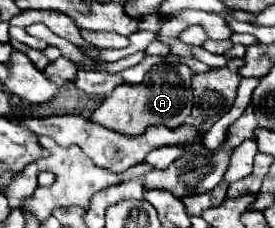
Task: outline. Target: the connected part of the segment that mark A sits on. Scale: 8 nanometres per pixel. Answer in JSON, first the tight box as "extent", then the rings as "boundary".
{"extent":[90,63,192,137],"boundary":[[[182,63],[154,65],[146,73],[142,83],[138,83],[138,85],[124,83],[124,85],[116,87],[112,91],[112,95],[106,97],[100,103],[100,107],[92,113],[90,121],[104,125],[110,131],[124,133],[128,137],[136,137],[136,135],[144,133],[150,125],[168,125],[170,129],[174,129],[180,123],[184,123],[184,119],[188,117],[188,113],[192,109],[190,79],[192,79],[192,71]]]}

